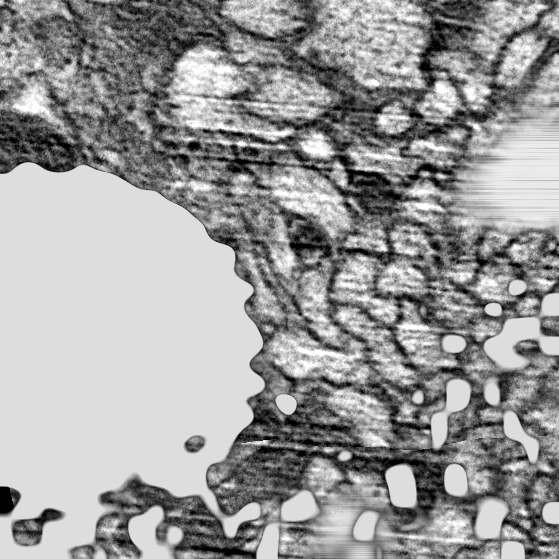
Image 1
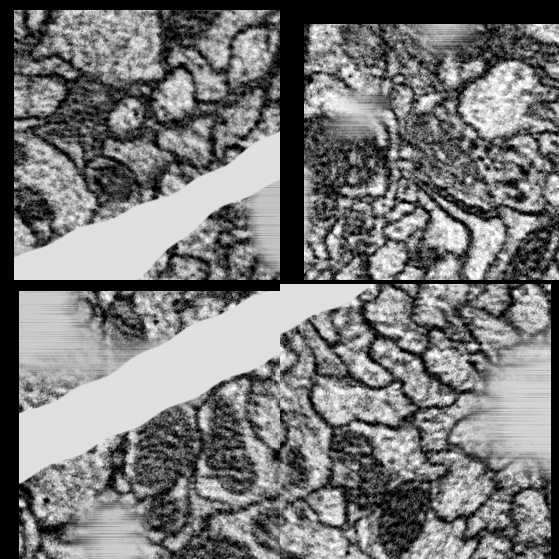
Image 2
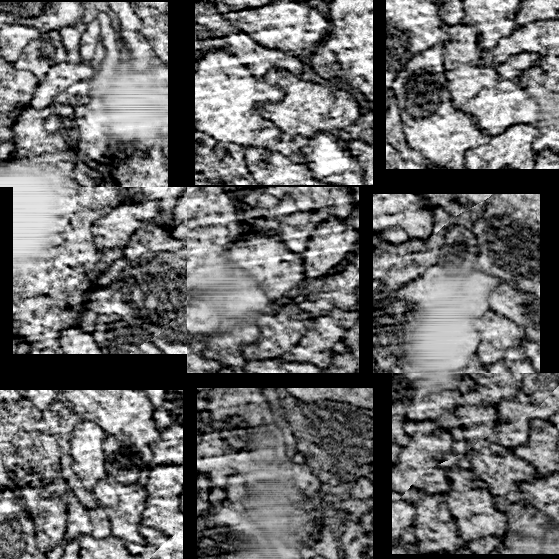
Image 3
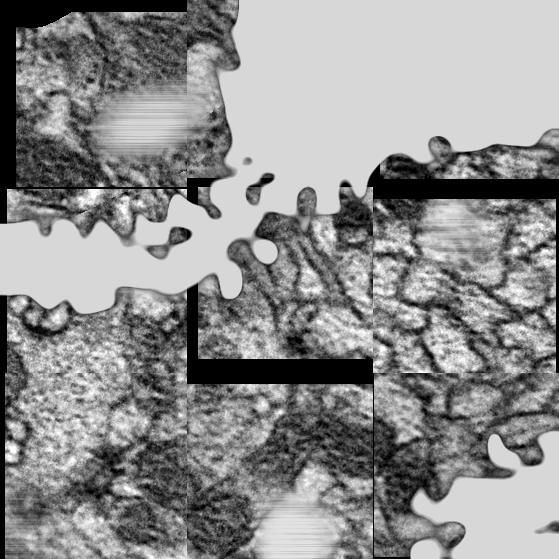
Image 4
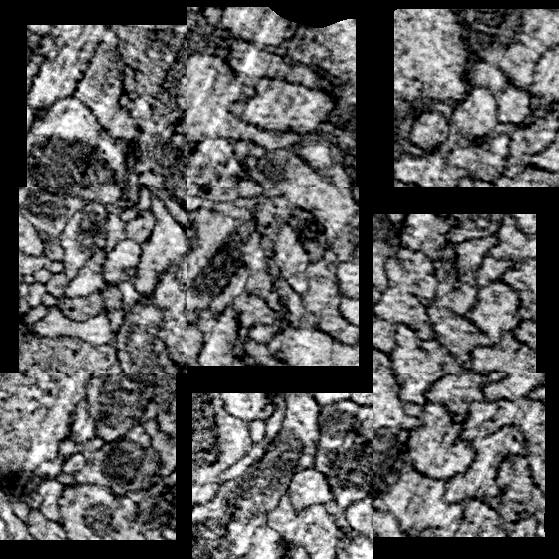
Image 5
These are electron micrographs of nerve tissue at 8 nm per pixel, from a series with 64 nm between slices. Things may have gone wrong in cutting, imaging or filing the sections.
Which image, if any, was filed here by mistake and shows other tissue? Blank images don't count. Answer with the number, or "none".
none

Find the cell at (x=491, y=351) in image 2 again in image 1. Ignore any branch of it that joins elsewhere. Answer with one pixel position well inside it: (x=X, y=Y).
(x=449, y=304)

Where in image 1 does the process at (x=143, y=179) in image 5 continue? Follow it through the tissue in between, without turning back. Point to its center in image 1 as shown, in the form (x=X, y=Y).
(x=109, y=156)

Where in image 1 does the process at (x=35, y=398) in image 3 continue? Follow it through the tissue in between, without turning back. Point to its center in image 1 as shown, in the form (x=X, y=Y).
(x=242, y=185)

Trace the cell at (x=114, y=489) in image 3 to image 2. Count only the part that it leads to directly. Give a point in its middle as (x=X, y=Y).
(x=355, y=337)

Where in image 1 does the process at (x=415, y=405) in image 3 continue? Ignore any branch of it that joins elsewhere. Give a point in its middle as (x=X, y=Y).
(x=419, y=203)

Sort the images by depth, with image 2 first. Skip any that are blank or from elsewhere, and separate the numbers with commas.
2, 5, 1, 4, 3

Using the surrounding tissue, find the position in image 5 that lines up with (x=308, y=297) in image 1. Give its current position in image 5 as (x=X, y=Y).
(x=312, y=290)

